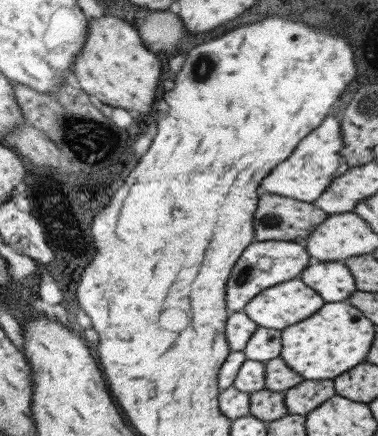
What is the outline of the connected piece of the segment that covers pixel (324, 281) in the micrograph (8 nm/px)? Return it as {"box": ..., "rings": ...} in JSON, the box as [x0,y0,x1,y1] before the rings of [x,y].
{"box":[298,261,354,302],"rings":[[[310,261],[298,276],[324,302],[346,300],[354,293],[354,280],[348,268],[338,261]]]}

